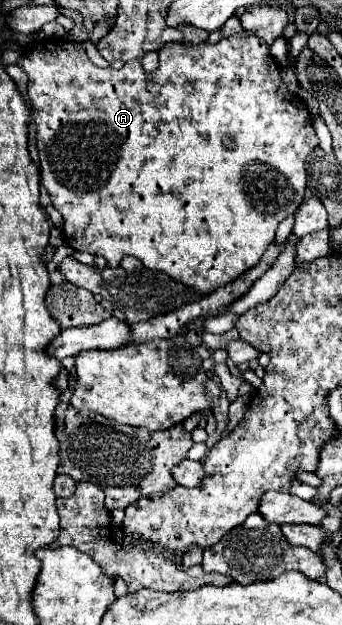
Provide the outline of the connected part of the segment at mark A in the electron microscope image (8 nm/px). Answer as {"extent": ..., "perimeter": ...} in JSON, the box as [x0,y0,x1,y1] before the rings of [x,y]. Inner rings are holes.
{"extent":[19,35,319,293],"perimeter":[[[231,35],[223,37],[219,43],[201,43],[201,45],[183,45],[183,43],[165,43],[159,49],[159,67],[155,73],[147,73],[141,65],[141,59],[133,59],[123,65],[123,69],[101,69],[95,67],[81,43],[46,39],[37,45],[24,49],[19,65],[27,71],[27,97],[33,105],[35,119],[35,139],[39,149],[39,171],[41,185],[49,191],[53,207],[63,215],[63,233],[65,243],[75,251],[87,251],[91,255],[103,255],[109,267],[117,267],[119,261],[127,255],[137,257],[145,267],[153,271],[163,271],[169,277],[187,283],[201,293],[211,293],[217,287],[233,281],[243,271],[253,267],[267,245],[275,239],[275,231],[279,225],[279,217],[293,215],[307,189],[307,169],[305,159],[319,145],[317,133],[311,125],[309,111],[305,103],[287,91],[279,77],[279,69],[275,59],[269,53],[269,47],[261,43],[255,35]]]}

